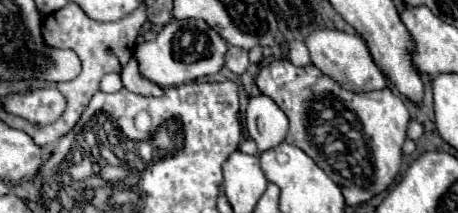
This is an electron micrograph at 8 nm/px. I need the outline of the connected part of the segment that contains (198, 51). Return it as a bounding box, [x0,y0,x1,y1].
[134,19,226,87]

